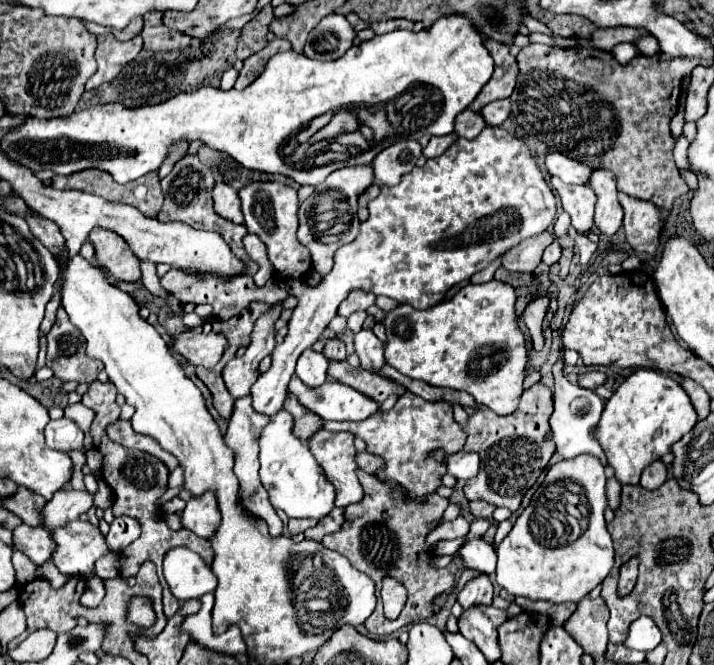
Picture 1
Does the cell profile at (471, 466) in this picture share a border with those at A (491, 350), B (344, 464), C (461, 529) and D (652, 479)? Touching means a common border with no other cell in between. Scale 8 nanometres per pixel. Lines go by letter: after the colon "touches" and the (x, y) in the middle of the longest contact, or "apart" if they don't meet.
A: apart
B: apart
C: apart
D: apart

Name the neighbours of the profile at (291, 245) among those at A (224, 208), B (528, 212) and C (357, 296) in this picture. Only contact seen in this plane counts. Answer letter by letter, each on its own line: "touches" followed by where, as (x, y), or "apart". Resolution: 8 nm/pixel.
A: touches (241, 207)
B: touches (294, 279)
C: apart

